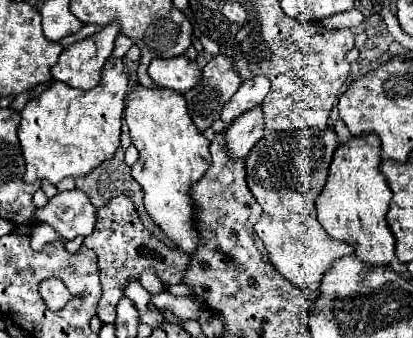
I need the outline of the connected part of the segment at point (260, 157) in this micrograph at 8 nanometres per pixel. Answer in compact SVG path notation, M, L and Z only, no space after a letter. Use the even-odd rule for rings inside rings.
M328 128L324 136L312 140L304 130L270 132L246 156L246 182L262 206L256 234L264 242L278 274L302 290L318 290L324 272L334 260L354 254L350 244L330 238L316 220L314 202L328 178L328 166L336 146L338 136L332 128Z

